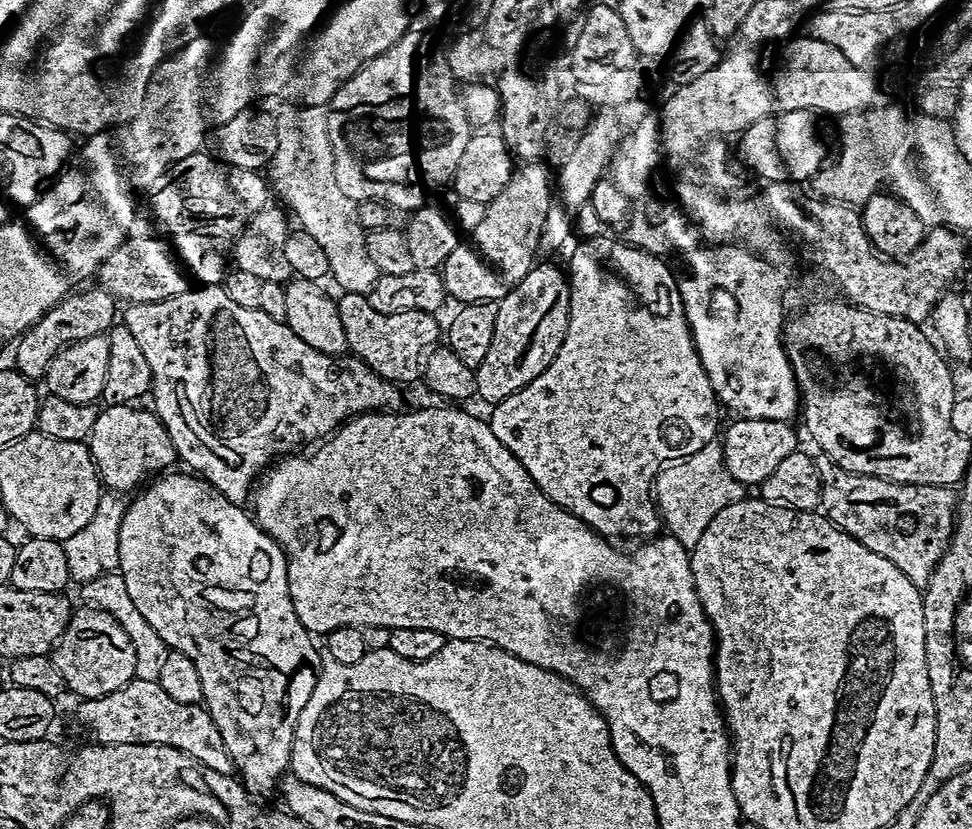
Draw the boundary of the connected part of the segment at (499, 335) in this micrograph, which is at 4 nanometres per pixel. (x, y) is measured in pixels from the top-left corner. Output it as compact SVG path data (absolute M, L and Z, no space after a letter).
M533 263L532 269L498 302L498 318L494 318L494 339L486 358L474 370L476 396L493 406L520 392L558 354L568 325L568 277L563 267Z

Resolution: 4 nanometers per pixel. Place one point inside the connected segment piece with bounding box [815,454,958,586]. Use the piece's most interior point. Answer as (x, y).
(911, 525)

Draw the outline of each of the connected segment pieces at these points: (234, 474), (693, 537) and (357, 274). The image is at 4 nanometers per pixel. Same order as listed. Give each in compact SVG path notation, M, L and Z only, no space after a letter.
M193 286L187 292L178 294L174 298L166 298L149 304L128 304L122 312L122 323L134 334L147 365L150 366L152 375L152 387L150 389L151 411L155 413L160 424L168 435L168 442L175 450L177 457L189 464L193 473L199 474L208 483L213 484L219 492L230 502L243 505L248 496L248 490L252 482L259 478L260 471L271 462L275 456L296 454L301 451L303 444L315 445L332 435L342 424L347 424L355 416L363 416L366 412L380 412L392 410L400 400L401 389L390 380L383 380L370 366L355 358L337 362L333 357L314 350L314 346L306 346L294 330L290 330L283 320L270 318L258 308L238 306L236 302L230 302L230 298L220 286Z
M707 444L698 454L685 456L683 460L669 462L656 475L654 485L654 507L660 514L663 527L685 548L691 550L702 538L706 526L710 526L710 518L718 514L735 500L743 500L746 496L745 485L724 469L724 455L720 452L720 444Z
M308 106L289 108L292 109L278 120L280 141L270 165L271 183L285 200L283 203L289 209L292 207L304 223L303 231L314 234L318 246L326 250L330 280L344 292L366 294L374 286L378 273L374 262L370 262L370 254L366 254L366 233L356 213L357 201L342 194L342 186L336 181L333 129L328 129L328 120L320 113L323 111Z

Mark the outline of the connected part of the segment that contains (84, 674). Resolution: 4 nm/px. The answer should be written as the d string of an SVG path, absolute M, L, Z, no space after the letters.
M87 605L73 611L71 621L53 648L50 659L63 678L65 689L79 699L108 696L136 678L137 652L128 634L110 613Z

